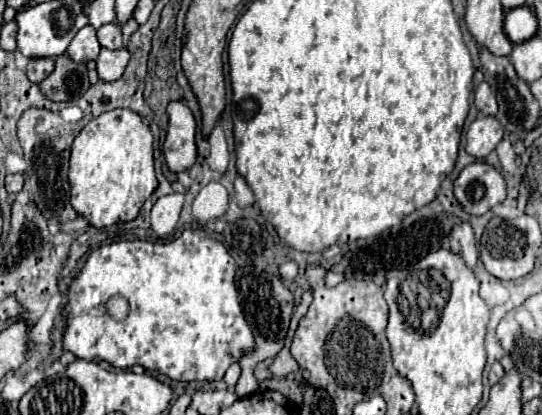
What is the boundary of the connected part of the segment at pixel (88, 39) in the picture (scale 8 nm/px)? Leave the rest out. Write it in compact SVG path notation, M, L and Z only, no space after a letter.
M86 25L86 27L82 27L82 29L76 33L76 37L72 39L72 43L70 43L66 55L68 55L74 63L88 63L88 61L96 59L96 55L98 55L100 49L102 49L102 47L100 47L100 43L98 43L98 39L96 39L96 31L94 31L90 25Z

